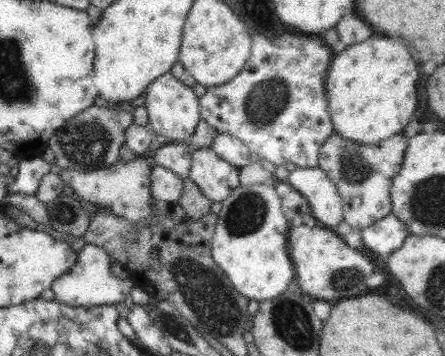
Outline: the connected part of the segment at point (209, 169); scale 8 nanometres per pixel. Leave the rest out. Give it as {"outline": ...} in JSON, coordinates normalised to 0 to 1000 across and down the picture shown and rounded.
{"outline":[[[474,416],[429,424],[431,455],[422,500],[431,503],[476,567],[508,562],[539,522],[537,475],[494,444]]]}

